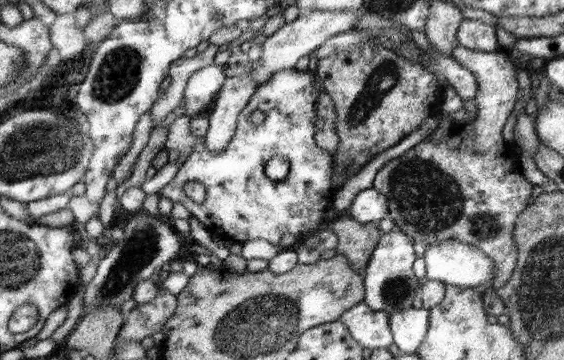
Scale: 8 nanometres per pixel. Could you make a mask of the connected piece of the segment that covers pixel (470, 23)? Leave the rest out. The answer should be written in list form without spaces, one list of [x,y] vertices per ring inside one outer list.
[[[464,18],[457,29],[456,41],[465,48],[495,52],[501,50],[495,35],[496,29],[495,24]]]

